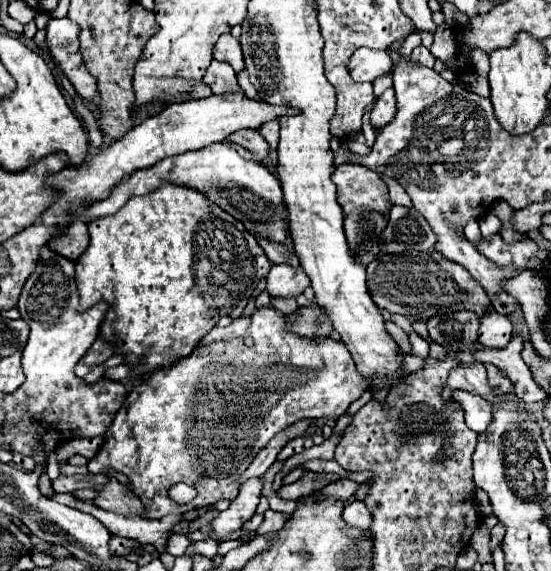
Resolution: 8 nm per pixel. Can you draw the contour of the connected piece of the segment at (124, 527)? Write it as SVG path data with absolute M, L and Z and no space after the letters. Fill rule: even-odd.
M55 493L51 499L61 504L81 509L81 512L93 515L113 533L129 539L137 539L141 545L153 545L159 553L165 551L167 543L167 533L177 525L183 515L167 515L163 519L143 519L143 517L121 517L108 511L103 511L95 505L85 501L77 500L71 494Z

